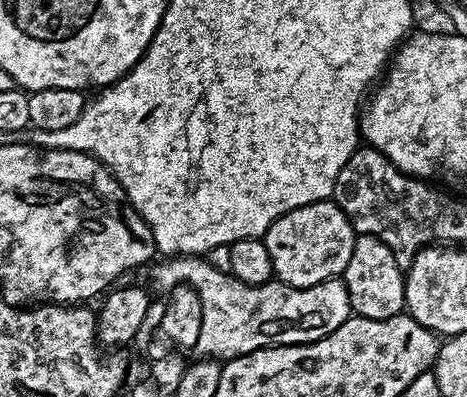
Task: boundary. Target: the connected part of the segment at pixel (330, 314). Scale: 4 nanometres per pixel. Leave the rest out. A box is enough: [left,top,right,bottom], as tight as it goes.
[154,256,352,360]

